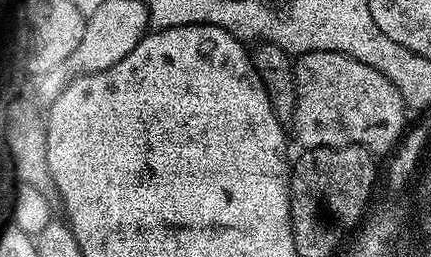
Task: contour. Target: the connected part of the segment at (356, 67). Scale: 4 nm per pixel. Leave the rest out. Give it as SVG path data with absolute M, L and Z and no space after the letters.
M308 52L297 61L296 71L298 140L303 149L357 146L381 154L402 140L408 128L407 102L397 86L372 66L342 52Z

